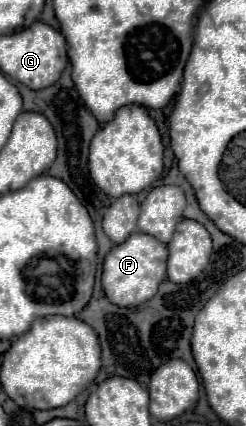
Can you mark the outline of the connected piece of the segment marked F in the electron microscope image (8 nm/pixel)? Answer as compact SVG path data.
M132 233L124 243L110 249L102 263L102 287L106 297L118 307L136 307L150 301L166 277L168 249L148 233Z

